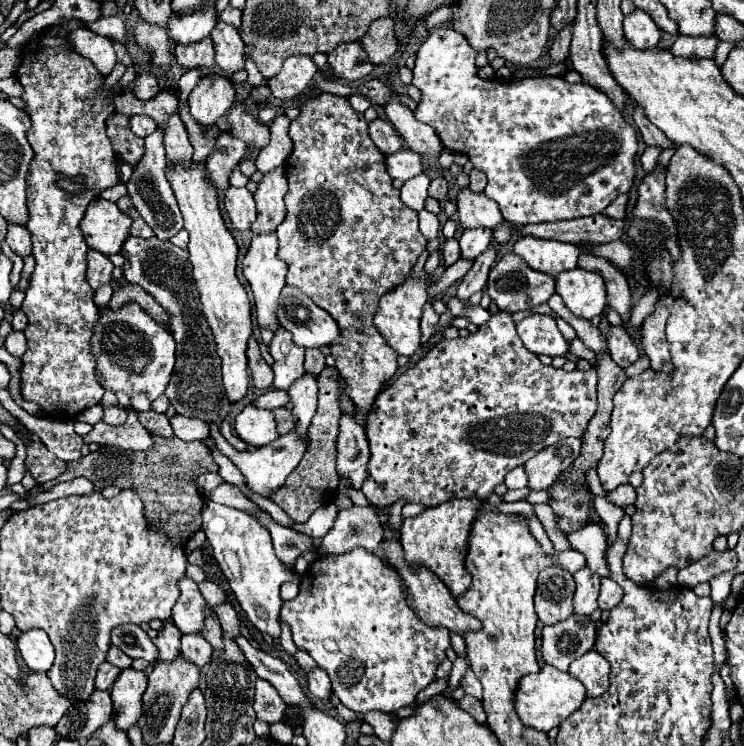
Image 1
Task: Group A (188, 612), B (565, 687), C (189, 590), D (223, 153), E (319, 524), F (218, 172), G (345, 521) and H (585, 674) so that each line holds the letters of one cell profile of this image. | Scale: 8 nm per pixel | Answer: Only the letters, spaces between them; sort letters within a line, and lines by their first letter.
A C
B
D F
E
G
H

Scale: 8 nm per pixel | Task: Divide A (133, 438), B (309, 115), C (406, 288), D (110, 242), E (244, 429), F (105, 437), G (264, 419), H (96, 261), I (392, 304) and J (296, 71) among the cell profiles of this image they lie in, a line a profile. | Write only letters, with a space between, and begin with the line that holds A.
A F
B
C I
D
E G
H
J

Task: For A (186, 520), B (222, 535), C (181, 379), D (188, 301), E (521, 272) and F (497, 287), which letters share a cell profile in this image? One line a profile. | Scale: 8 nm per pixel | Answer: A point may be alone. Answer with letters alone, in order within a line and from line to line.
A
B
C D
E F

